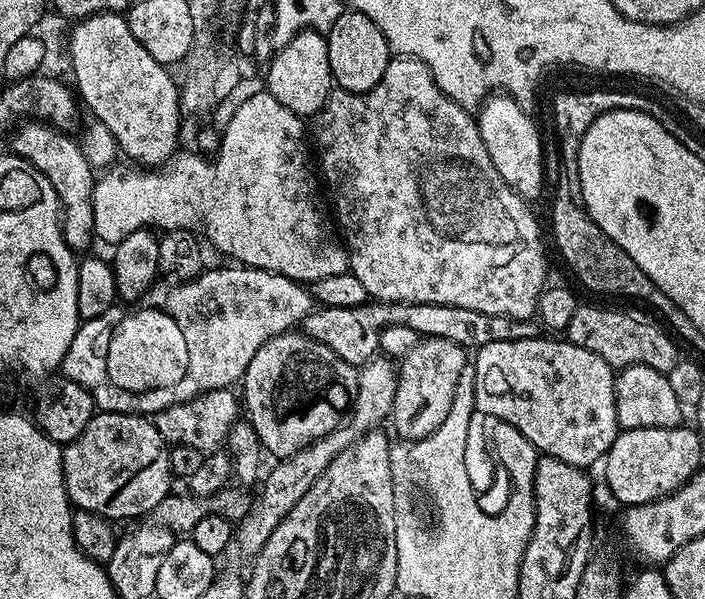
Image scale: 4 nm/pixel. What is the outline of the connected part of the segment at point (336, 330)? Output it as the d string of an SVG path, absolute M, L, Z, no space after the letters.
M369 302L353 308L313 307L302 321L302 331L304 335L330 346L330 350L334 350L334 354L348 364L363 366L380 352L380 332L389 324L408 326L420 338L446 338L466 350L479 350L482 346L490 346L490 342L518 342L539 336L542 332L541 325L535 319L519 320L506 314L482 314L478 310L466 310L466 306L385 302Z

